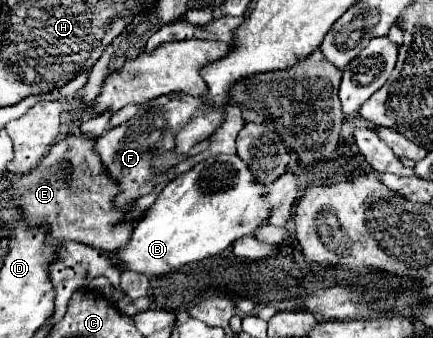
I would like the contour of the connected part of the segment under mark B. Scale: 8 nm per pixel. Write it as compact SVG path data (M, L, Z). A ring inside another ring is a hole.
M237 155L207 157L167 183L157 201L133 223L127 245L111 253L111 261L119 273L135 271L147 277L161 277L189 263L217 255L235 239L253 233L265 223L269 207L261 199L263 193L265 189L257 185L255 177Z

